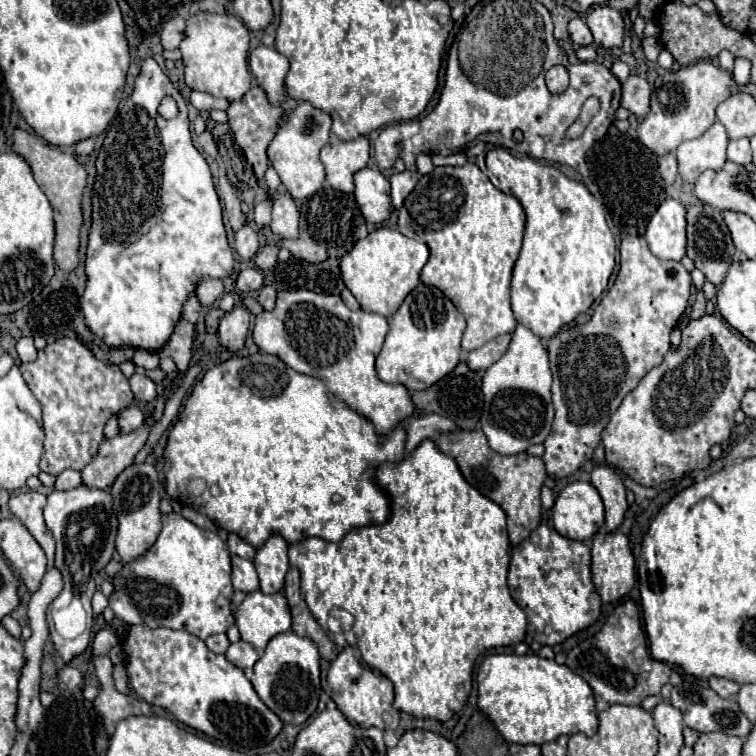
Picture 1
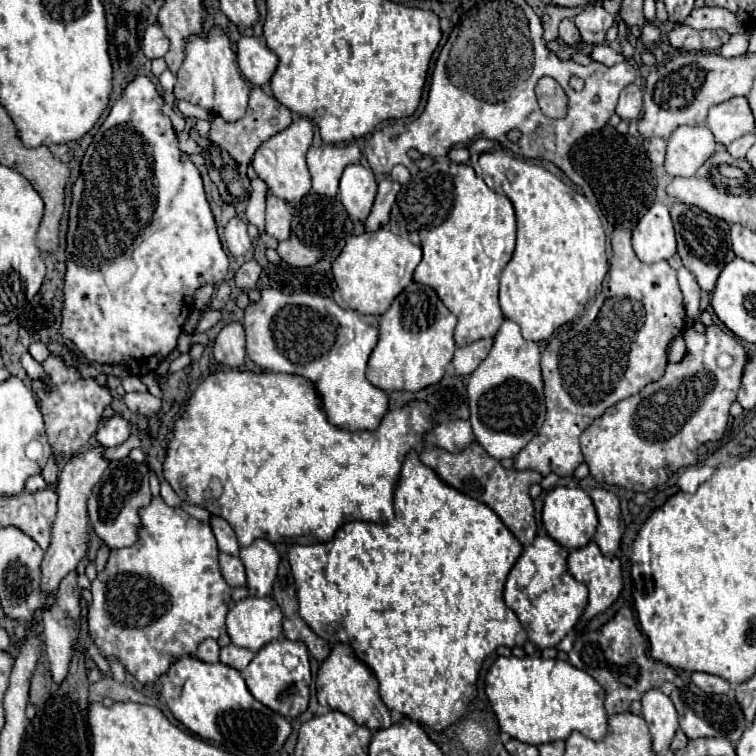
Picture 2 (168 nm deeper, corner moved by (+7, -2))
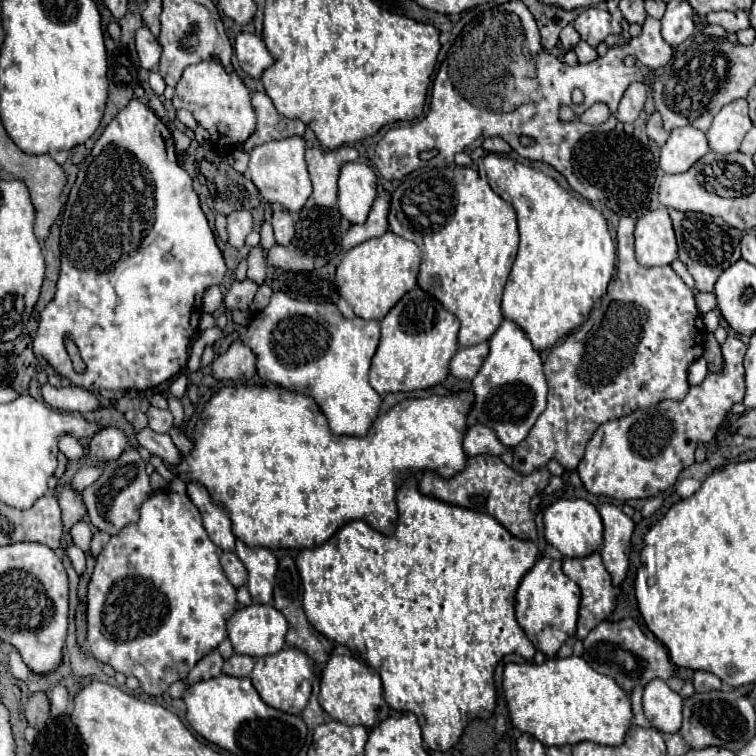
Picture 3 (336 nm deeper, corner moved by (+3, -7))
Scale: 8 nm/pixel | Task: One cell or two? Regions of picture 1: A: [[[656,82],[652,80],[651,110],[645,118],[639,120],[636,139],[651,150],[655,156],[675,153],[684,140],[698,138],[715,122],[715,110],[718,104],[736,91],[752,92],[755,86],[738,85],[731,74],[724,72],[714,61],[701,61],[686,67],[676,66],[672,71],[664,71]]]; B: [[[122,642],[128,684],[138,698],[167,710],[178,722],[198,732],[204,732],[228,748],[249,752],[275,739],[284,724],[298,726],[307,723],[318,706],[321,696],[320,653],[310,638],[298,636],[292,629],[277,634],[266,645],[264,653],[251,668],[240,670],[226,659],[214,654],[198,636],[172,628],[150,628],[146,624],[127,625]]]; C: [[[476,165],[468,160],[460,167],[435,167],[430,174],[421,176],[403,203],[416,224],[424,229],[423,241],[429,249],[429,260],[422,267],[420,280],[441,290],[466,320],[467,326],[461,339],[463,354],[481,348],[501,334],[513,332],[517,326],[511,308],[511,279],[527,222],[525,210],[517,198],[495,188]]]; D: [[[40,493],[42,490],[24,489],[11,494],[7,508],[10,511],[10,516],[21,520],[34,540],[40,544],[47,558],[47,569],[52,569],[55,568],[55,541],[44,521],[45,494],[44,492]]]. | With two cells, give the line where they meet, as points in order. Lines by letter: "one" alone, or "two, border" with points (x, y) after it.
A: one
B: two, border (244, 671), (243, 673), (254, 691), (283, 724)
C: one
D: one

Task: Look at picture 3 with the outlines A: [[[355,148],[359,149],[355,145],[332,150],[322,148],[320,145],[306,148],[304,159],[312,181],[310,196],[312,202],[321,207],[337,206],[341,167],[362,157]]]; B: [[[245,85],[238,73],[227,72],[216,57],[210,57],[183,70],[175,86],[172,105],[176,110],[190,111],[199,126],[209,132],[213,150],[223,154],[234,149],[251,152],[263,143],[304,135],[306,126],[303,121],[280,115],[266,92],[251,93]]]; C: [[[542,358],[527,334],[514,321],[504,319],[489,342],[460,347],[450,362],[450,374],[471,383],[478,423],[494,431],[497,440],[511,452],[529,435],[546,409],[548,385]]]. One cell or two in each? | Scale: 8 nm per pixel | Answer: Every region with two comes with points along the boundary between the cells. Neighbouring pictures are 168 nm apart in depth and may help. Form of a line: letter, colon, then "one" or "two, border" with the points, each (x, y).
A: one
B: two, border (253, 93), (251, 95), (251, 105), (255, 115), (255, 128), (235, 148)
C: two, border (489, 342), (487, 354), (471, 381)

